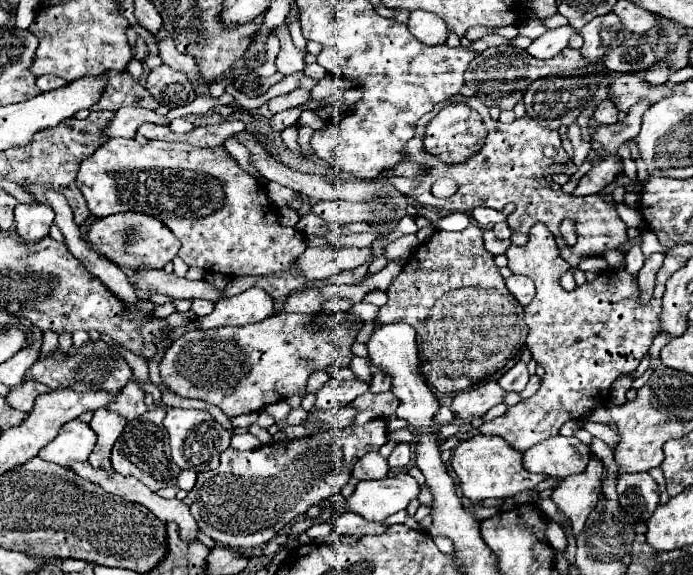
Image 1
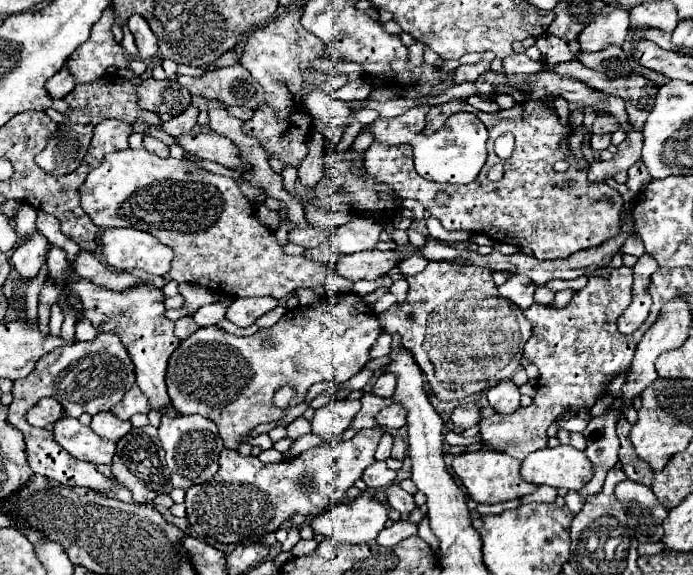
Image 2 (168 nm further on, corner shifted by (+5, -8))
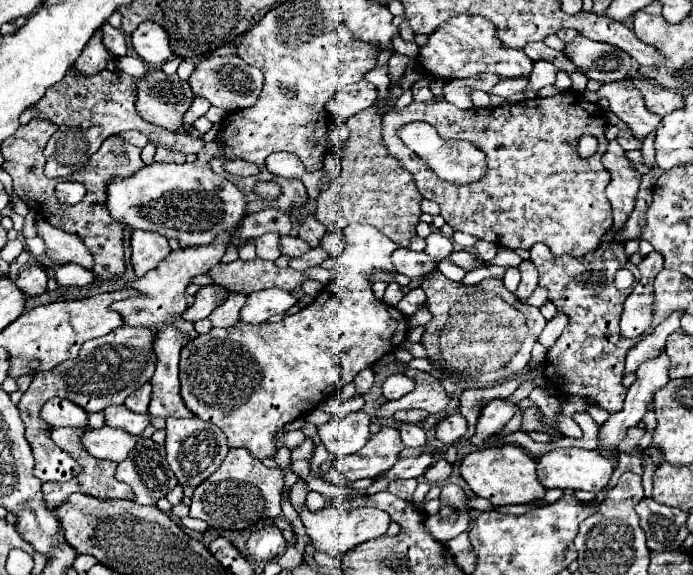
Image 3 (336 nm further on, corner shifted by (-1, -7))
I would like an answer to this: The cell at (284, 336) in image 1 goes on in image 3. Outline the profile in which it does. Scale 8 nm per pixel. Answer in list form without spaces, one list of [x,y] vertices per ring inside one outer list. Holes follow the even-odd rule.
[[[351,223],[343,233],[347,245],[339,261],[355,261],[355,267],[339,267],[339,275],[323,287],[323,293],[319,293],[311,305],[303,307],[295,315],[285,317],[279,323],[249,325],[239,321],[237,325],[227,329],[213,327],[209,333],[197,335],[181,349],[181,399],[193,415],[221,427],[229,447],[245,447],[257,459],[273,457],[273,437],[283,425],[309,413],[325,397],[335,397],[341,387],[351,383],[359,371],[371,367],[377,359],[381,359],[389,351],[395,351],[405,341],[409,331],[407,317],[395,307],[379,301],[371,291],[373,281],[367,279],[367,273],[373,269],[395,273],[395,269],[391,267],[391,251],[395,251],[397,243],[379,233],[375,227],[361,223]]]

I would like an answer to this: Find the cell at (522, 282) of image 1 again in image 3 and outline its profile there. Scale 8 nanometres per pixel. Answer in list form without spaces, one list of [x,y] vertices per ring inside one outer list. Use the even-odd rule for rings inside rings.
[[[523,261],[523,263],[519,265],[519,271],[521,271],[521,283],[519,283],[515,295],[517,295],[521,301],[525,301],[527,297],[531,297],[531,293],[533,293],[535,287],[539,285],[539,275],[537,275],[537,269],[535,269],[535,265],[533,265],[531,261]]]

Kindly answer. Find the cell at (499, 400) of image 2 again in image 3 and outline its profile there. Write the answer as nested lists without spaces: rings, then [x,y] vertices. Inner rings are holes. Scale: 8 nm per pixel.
[[[493,399],[487,403],[481,411],[481,417],[477,421],[477,431],[471,437],[471,443],[477,447],[485,447],[489,441],[495,439],[495,435],[501,431],[501,427],[517,413],[519,405],[509,399]]]

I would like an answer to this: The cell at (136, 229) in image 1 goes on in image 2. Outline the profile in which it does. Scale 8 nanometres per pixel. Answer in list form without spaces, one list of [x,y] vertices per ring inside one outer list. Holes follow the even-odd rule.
[[[109,228],[103,238],[103,254],[115,270],[141,268],[149,274],[165,276],[171,270],[173,250],[147,232],[133,228]]]

